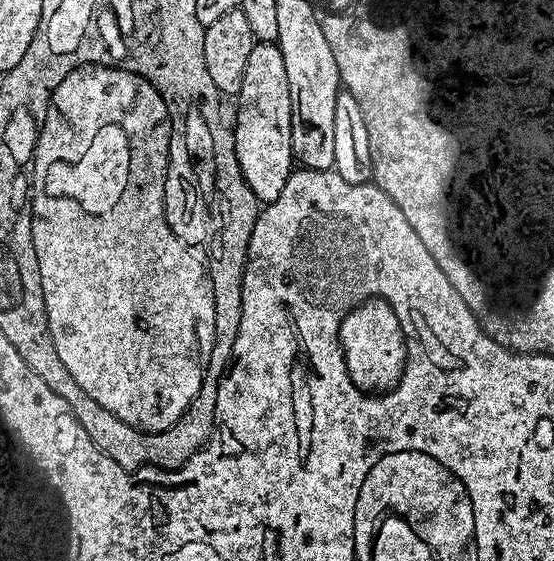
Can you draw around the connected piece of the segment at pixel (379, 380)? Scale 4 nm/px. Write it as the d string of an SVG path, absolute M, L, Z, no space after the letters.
M367 292L367 296L359 296L359 300L339 316L339 324L335 324L335 344L339 344L339 360L343 360L343 376L347 376L351 392L359 392L359 396L366 400L384 400L403 388L407 368L411 368L411 336L407 336L403 316L399 316L399 308L395 308L391 296L383 296L383 292Z

